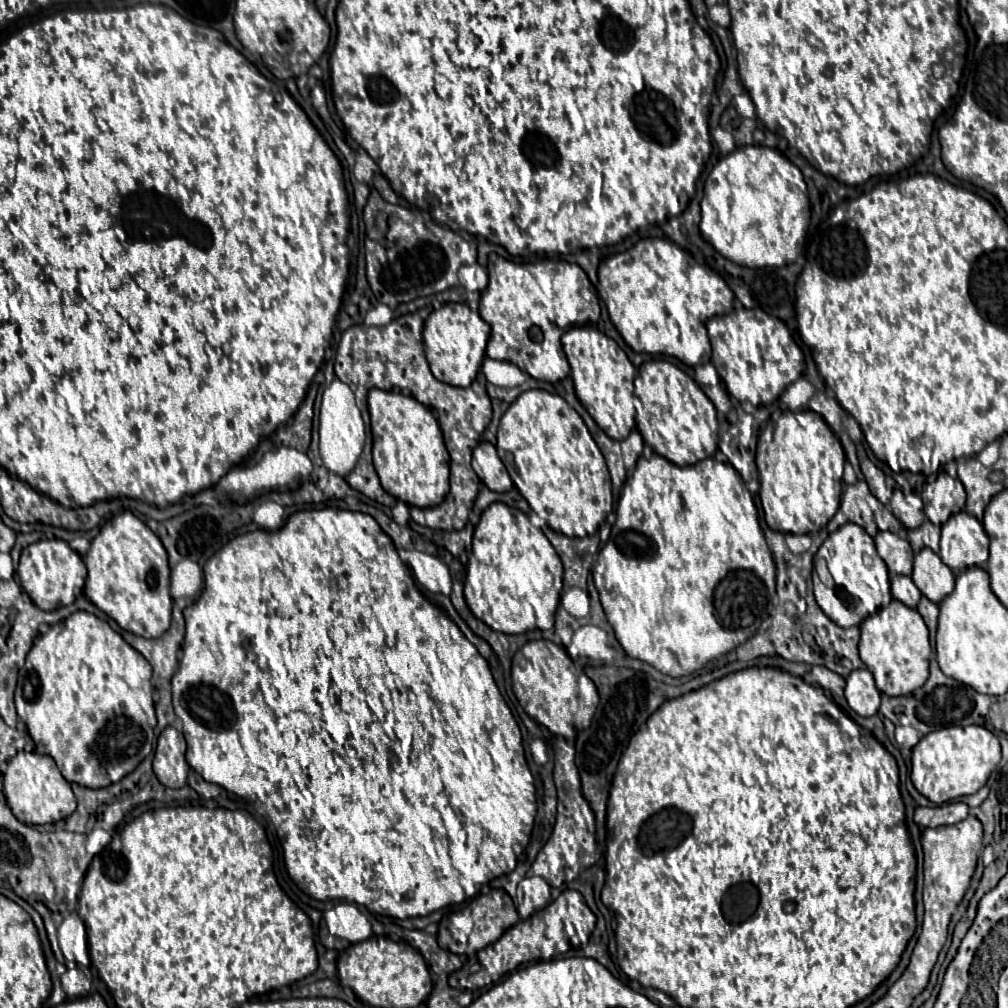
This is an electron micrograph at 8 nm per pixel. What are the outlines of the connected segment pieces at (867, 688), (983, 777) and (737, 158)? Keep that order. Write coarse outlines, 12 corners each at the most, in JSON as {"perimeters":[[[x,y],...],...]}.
{"perimeters":[[[857,669],[845,699],[861,717],[877,715],[881,693],[871,671]],[[979,725],[913,747],[911,781],[933,803],[977,793],[1001,761]],[[747,145],[705,179],[699,231],[725,259],[793,263],[803,174]]]}

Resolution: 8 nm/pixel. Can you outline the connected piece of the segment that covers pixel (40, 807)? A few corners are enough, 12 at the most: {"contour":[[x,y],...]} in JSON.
{"contour":[[19,751],[3,793],[21,823],[45,825],[77,807],[55,761]]}

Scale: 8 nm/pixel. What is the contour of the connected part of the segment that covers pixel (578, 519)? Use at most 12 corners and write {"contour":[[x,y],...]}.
{"contour":[[543,389],[501,417],[497,451],[553,531],[613,509],[579,413]]}

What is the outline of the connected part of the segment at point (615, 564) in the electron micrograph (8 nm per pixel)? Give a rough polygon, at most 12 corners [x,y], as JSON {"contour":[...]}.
{"contour":[[653,453],[591,569],[629,657],[757,633],[775,563],[729,463]]}

